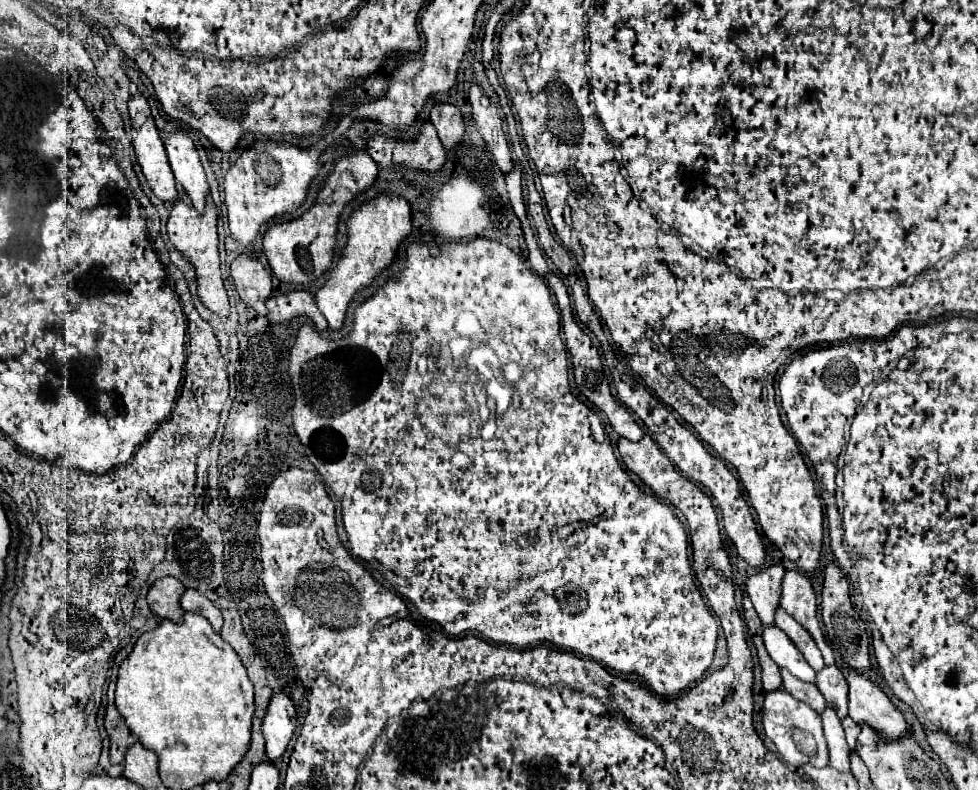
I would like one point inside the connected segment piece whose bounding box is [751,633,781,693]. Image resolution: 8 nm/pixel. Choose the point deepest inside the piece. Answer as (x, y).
(771, 679)

